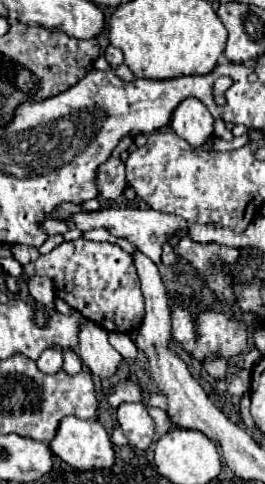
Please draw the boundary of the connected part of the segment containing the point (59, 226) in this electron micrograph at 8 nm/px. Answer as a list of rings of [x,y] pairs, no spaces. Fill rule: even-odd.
[[[47,219],[47,221],[43,221],[43,231],[51,237],[51,235],[57,235],[57,233],[65,233],[69,227],[67,227],[67,223],[63,223],[63,221],[59,221],[59,219]]]

